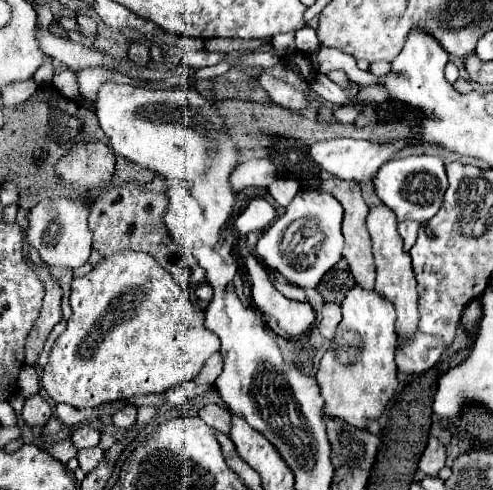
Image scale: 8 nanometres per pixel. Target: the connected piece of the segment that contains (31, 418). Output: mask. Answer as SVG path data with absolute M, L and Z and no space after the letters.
M30 395L26 399L24 409L22 409L22 417L30 427L44 425L51 415L50 403L42 395Z

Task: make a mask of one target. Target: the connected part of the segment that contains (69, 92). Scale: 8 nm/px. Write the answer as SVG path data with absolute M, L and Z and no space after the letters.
M66 69L66 71L58 73L52 83L54 83L54 87L56 87L64 97L68 97L68 99L78 97L78 85L76 85L76 77L74 77L72 71Z

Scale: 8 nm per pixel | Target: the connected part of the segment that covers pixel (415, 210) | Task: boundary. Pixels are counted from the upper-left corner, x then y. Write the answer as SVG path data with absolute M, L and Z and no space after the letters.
M416 155L416 157L402 157L402 159L388 161L376 173L374 189L378 199L396 213L398 221L414 219L424 223L438 213L444 191L448 189L444 161L434 155Z

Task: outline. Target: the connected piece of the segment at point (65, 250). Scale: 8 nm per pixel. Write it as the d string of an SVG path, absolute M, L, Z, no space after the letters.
M52 197L40 201L30 209L30 227L28 227L28 243L38 249L40 257L48 265L62 265L76 269L88 261L92 233L88 229L90 203L72 197Z

